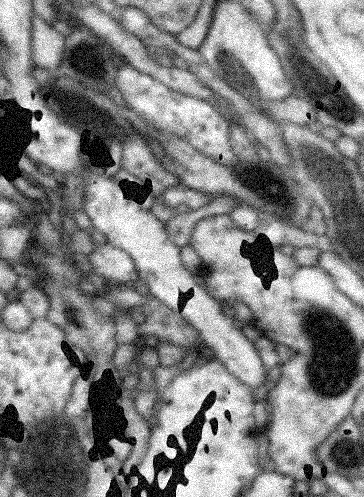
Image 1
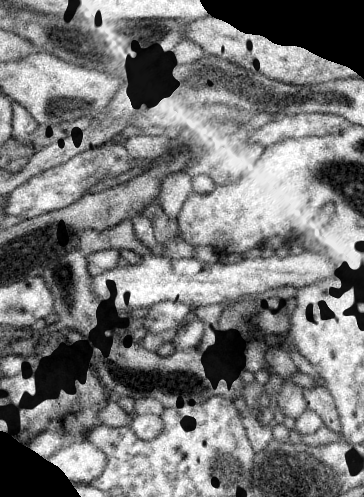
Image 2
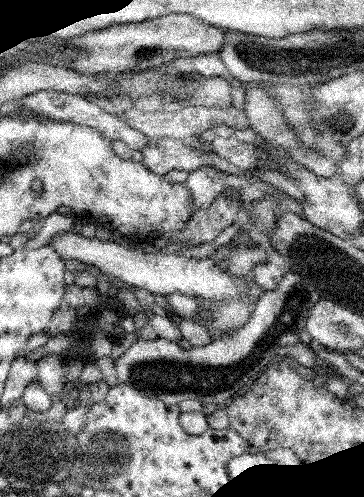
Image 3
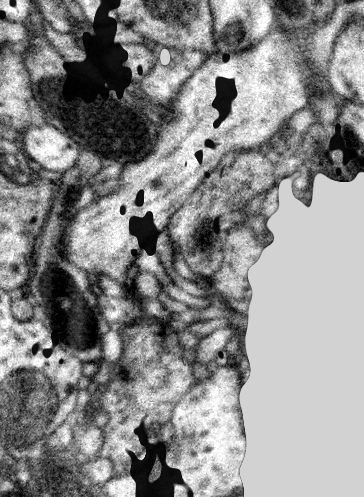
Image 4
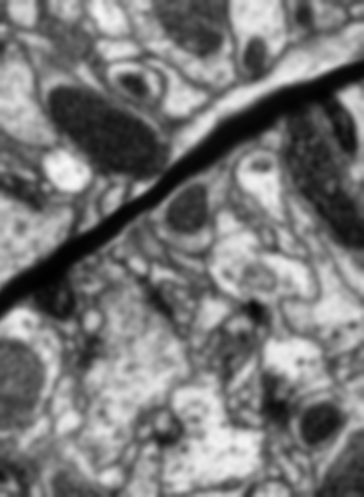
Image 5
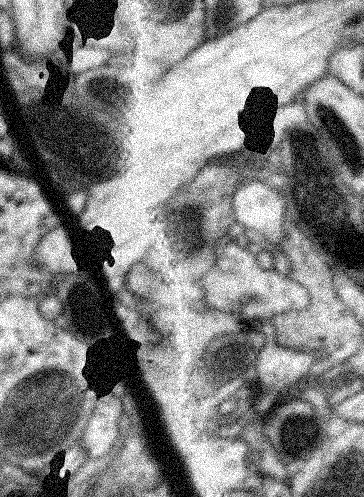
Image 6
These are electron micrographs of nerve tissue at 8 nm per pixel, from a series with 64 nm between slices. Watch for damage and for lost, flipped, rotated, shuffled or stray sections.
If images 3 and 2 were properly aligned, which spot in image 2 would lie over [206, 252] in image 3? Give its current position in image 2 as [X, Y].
[162, 253]

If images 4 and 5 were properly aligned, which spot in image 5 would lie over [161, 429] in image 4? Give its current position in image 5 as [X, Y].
[151, 413]

